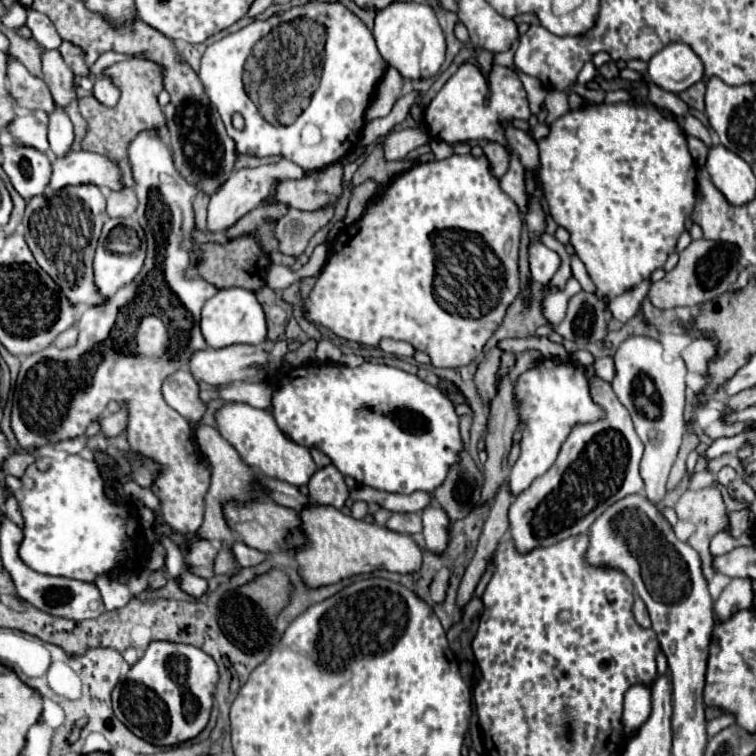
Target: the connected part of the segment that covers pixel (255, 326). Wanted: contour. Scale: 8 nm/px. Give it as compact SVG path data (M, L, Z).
M220 289L212 299L202 307L202 335L212 349L230 347L238 343L262 345L266 341L266 319L256 295L248 289Z

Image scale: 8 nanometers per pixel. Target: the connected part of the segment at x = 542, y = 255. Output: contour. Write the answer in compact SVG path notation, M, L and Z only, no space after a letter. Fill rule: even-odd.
M532 243L532 247L528 247L528 259L532 279L538 281L540 285L548 285L552 275L560 267L560 257L542 243Z

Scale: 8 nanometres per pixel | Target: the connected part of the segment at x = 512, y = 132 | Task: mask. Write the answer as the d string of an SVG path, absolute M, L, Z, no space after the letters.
M506 125L506 139L508 139L508 145L520 155L522 165L530 171L536 171L538 169L536 141L526 131L518 131L512 125Z

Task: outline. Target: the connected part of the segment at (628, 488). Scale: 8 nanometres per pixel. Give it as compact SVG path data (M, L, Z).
M592 365L586 367L588 379L590 379L590 391L592 391L592 401L606 411L606 417L598 419L596 423L580 423L572 429L568 439L564 441L556 463L542 475L538 477L524 493L516 497L516 501L510 507L510 533L516 543L516 549L520 553L528 553L536 547L546 547L554 545L566 537L586 533L588 527L616 501L624 499L626 495L640 493L644 489L642 477L638 473L638 463L644 451L644 445L640 443L632 419L628 415L628 409L616 399L616 393L612 391L610 383L604 383L602 379L596 379L596 373L592 371Z

